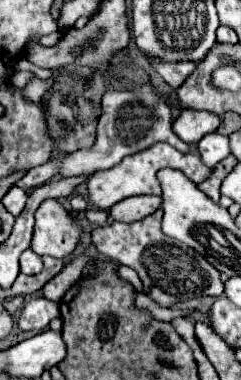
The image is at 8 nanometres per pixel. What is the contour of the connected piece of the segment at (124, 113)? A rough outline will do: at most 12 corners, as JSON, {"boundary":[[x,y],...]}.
{"boundary":[[151,86],[105,90],[97,138],[31,168],[17,186],[109,170],[157,142],[191,146]]}

